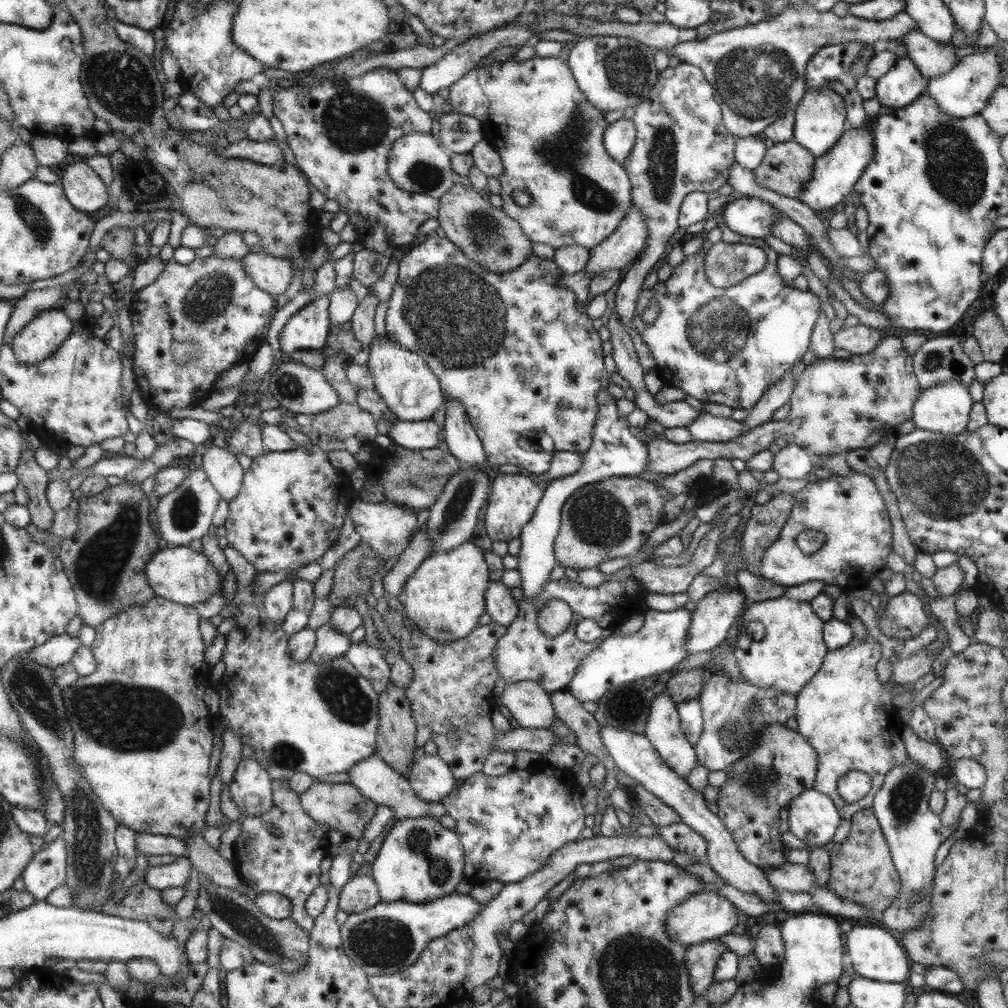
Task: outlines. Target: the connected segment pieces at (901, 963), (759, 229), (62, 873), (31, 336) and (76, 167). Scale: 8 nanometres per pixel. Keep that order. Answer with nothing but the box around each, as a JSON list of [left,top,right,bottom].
[[846,922,907,983],[723,197,783,239],[22,838,69,901],[12,307,74,364],[60,161,110,214]]

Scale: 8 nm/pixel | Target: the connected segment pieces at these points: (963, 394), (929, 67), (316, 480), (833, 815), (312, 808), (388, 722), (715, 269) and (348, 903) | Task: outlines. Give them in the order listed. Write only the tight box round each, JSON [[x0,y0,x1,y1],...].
[[910,381,973,435],[901,27,960,79],[224,444,349,577],[787,788,840,846],[298,780,377,839],[377,683,416,776],[705,242,765,288],[338,876,381,915]]

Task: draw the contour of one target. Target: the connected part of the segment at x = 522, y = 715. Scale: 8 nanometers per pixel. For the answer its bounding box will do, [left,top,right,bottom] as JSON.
[499,680,553,729]

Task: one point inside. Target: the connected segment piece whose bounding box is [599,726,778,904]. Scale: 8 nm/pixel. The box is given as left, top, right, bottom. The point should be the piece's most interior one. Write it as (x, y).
(632, 754)

